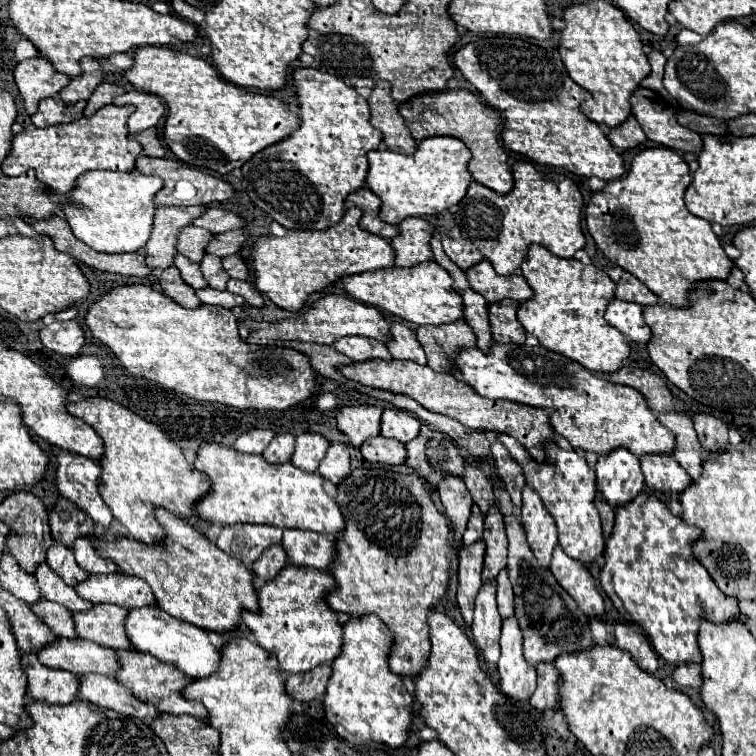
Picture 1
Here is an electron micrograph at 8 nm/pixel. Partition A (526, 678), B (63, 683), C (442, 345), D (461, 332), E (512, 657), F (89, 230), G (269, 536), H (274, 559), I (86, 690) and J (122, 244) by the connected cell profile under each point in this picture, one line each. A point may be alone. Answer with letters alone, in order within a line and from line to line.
A E
B
C D
F J
G
H
I

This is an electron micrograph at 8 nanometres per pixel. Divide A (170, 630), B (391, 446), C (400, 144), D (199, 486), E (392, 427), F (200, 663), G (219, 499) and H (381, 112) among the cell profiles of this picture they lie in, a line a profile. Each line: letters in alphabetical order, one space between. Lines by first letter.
A F
B
C H
D
E
G

